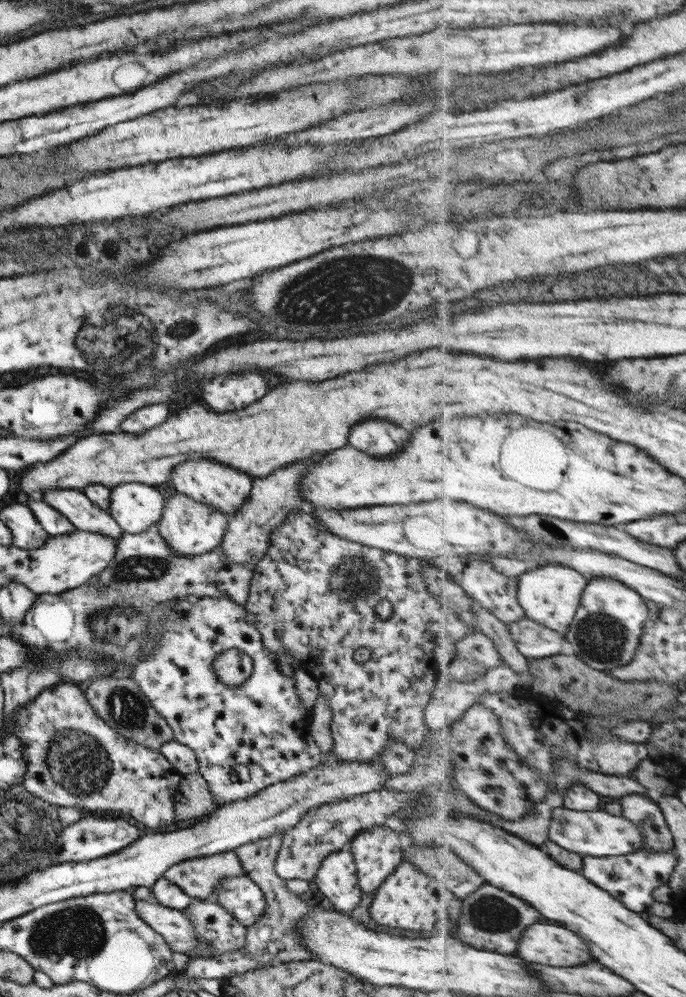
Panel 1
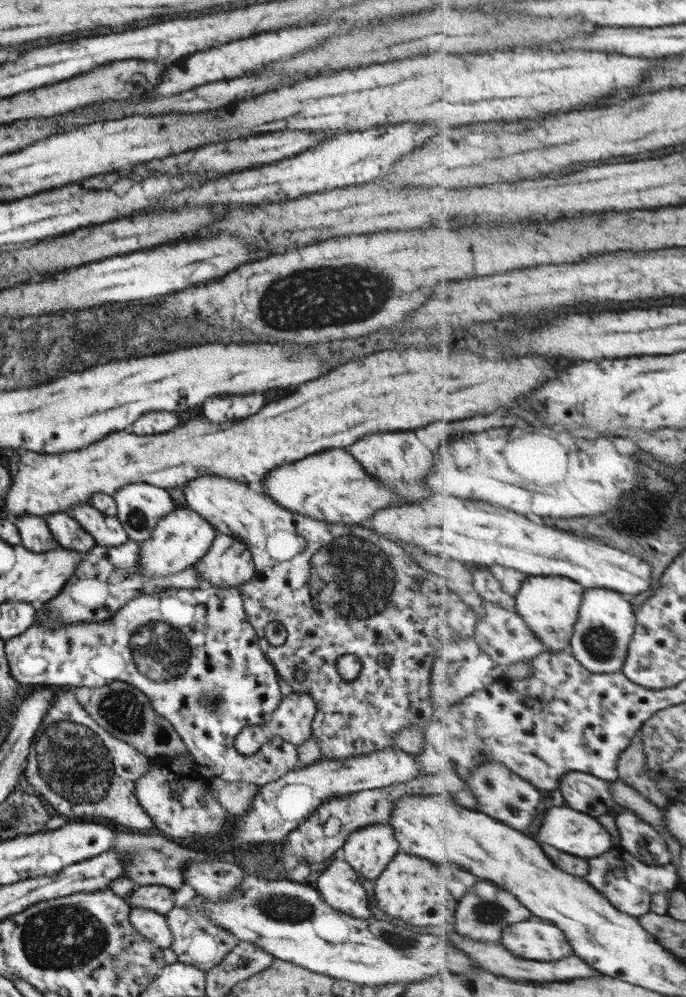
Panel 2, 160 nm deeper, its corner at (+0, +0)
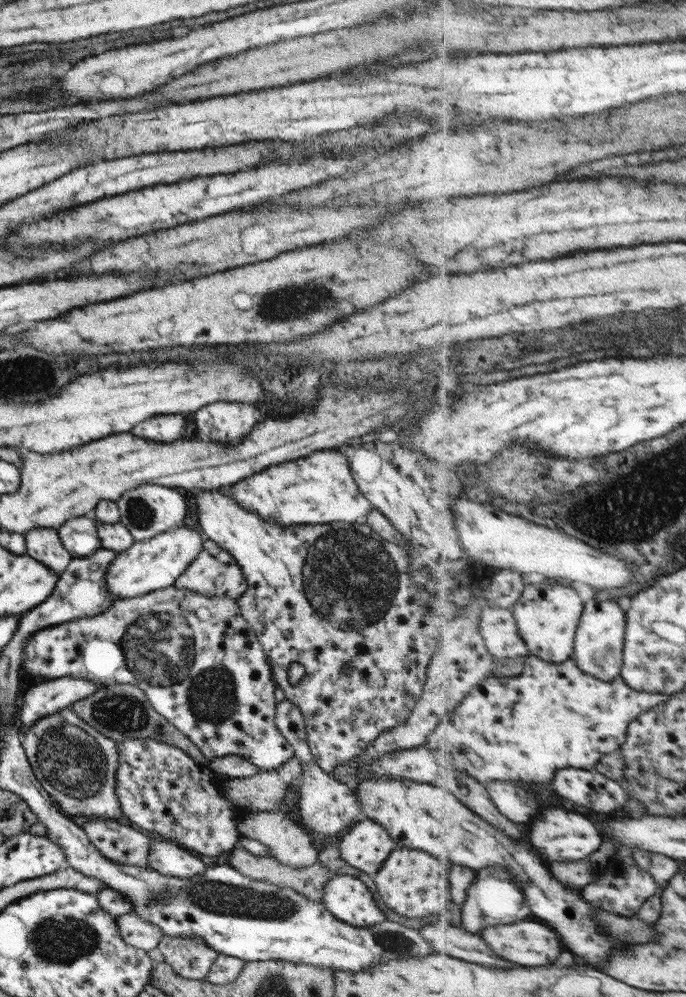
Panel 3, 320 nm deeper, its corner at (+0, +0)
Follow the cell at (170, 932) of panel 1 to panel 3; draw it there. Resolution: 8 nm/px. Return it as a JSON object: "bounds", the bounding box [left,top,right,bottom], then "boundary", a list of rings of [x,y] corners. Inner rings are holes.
{"bounds":[115,912,163,950],"boundary":[[[131,912],[116,917],[115,925],[117,925],[120,939],[133,948],[151,950],[163,937],[157,927],[145,923],[143,918],[135,916]]]}

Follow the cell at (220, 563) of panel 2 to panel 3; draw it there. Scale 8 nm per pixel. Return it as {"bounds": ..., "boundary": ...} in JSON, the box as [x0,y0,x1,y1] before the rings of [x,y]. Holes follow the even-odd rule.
{"bounds":[172,539,246,600],"boundary":[[[206,539],[202,542],[196,557],[175,579],[172,586],[177,590],[190,590],[203,596],[225,596],[236,600],[246,589],[246,582],[235,559],[226,550],[217,546],[216,542]]]}

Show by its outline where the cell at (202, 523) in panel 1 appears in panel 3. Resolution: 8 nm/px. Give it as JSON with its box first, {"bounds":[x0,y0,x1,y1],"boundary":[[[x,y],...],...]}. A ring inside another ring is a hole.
{"bounds":[104,524,202,599],"boundary":[[[183,524],[153,538],[134,541],[127,550],[116,553],[107,565],[104,588],[115,599],[131,598],[172,586],[175,579],[196,557],[202,545],[201,536]]]}

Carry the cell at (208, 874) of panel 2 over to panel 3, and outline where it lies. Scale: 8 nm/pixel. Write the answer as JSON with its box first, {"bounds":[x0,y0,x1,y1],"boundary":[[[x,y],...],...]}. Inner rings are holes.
{"bounds":[149,835,210,878],"boundary":[[[150,835],[149,869],[157,874],[173,878],[193,878],[201,876],[210,865],[204,863],[204,857],[197,859],[185,848],[174,842]]]}

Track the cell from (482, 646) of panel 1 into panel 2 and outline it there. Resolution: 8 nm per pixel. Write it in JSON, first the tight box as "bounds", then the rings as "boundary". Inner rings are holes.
{"bounds":[473,601,547,667],"boundary":[[[484,601],[485,616],[478,619],[478,625],[473,636],[475,642],[499,665],[507,667],[513,662],[528,661],[547,652],[546,646],[534,635],[530,626],[523,620],[518,611],[512,611],[497,603]]]}

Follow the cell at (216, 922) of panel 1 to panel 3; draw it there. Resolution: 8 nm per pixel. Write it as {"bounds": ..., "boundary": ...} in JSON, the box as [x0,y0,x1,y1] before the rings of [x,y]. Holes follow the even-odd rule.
{"bounds":[156,937,219,980],"boundary":[[[162,937],[156,947],[163,956],[162,962],[189,980],[205,980],[209,967],[219,955],[197,937]]]}

